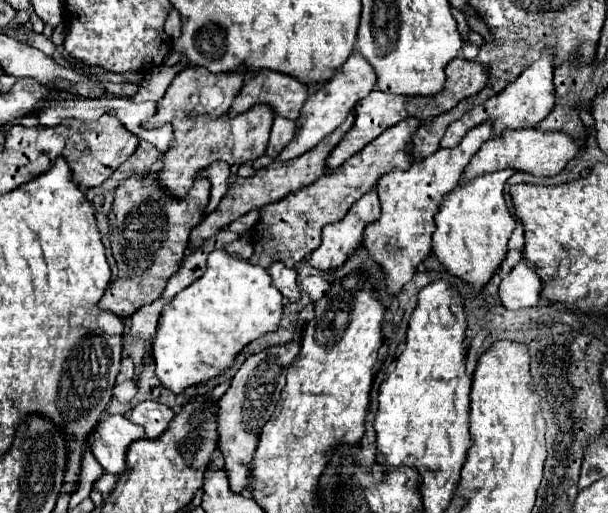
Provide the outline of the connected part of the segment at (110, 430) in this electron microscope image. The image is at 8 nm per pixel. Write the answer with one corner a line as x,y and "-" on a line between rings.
110,415
108,419
102,419
94,435
90,437
90,447
94,451
94,457
104,467
106,473
120,477
126,471
126,449
138,441
144,439
144,429
128,421
124,415

